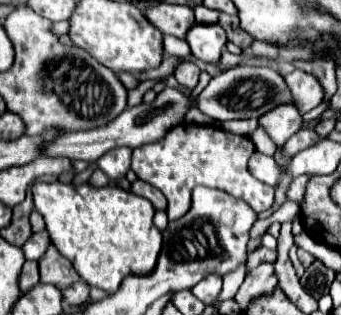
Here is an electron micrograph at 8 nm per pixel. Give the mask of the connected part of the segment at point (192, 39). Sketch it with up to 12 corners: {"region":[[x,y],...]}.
{"region":[[195,24],[185,40],[191,54],[217,62],[227,44],[219,24]]}

